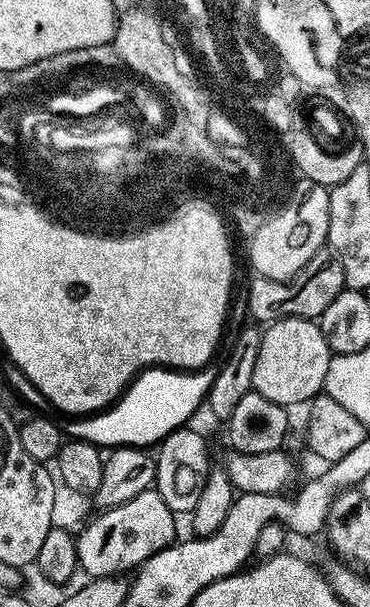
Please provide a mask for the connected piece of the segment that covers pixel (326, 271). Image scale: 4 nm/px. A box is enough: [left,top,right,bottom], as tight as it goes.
[245,248,345,323]

